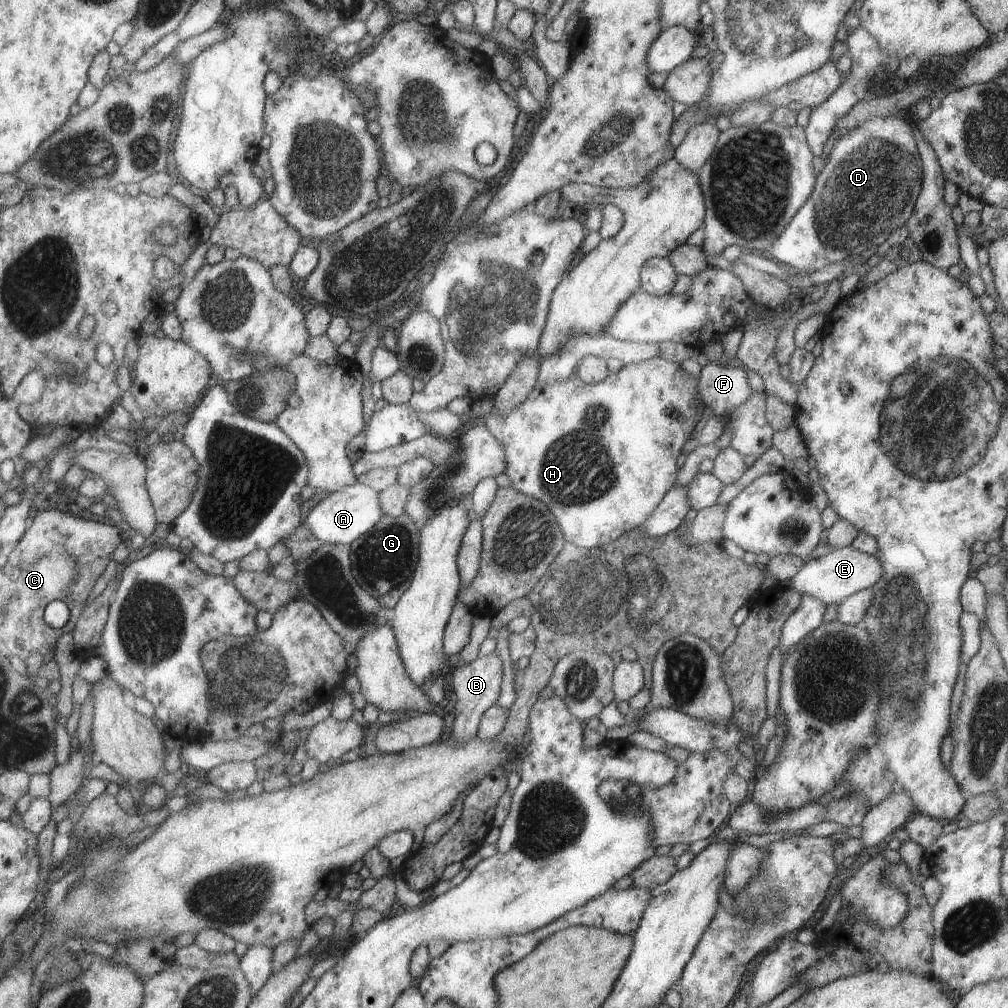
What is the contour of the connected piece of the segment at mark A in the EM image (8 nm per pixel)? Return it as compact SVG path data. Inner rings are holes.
M354 482L343 490L327 494L315 504L304 519L309 532L322 543L350 544L357 536L367 532L383 516L379 506L379 494L370 486Z

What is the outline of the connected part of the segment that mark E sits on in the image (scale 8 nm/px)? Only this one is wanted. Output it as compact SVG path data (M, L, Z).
M849 545L834 549L832 552L826 550L817 552L814 557L806 559L803 566L797 570L797 574L784 585L800 596L817 598L826 607L829 604L837 604L860 590L871 588L881 578L881 574L883 574L883 568L877 556L863 554Z

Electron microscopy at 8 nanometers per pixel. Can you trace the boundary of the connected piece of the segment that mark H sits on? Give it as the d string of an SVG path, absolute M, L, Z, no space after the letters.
M650 358L643 362L623 364L617 373L609 373L607 378L592 385L585 384L577 374L571 375L567 380L553 382L553 384L536 382L529 392L529 396L523 400L523 404L515 406L507 414L499 414L497 410L490 410L484 416L484 425L505 452L504 473L511 482L510 486L525 496L531 496L531 498L543 502L555 516L559 529L567 542L590 549L599 548L617 540L623 532L636 529L639 524L643 524L647 520L647 516L657 508L665 493L676 484L678 469L675 464L676 458L679 456L683 444L690 437L693 427L697 424L696 409L699 406L698 402L702 402L699 390L697 390L698 377L687 374L679 365L680 363L669 362L665 358Z

